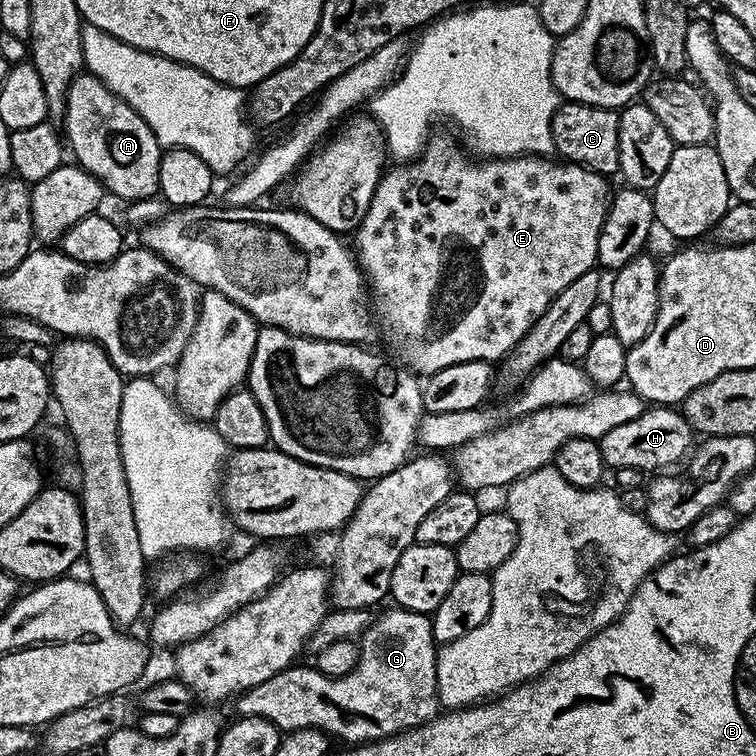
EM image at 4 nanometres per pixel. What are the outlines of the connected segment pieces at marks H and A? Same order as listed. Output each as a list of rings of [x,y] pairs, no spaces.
[[[648,406],[638,418],[633,418],[622,426],[615,426],[598,443],[609,469],[630,466],[646,474],[656,474],[661,470],[671,469],[668,468],[671,464],[679,465],[693,451],[694,433],[686,418],[675,407]]]
[[[78,74],[72,80],[66,94],[66,106],[62,117],[62,132],[67,147],[76,157],[75,163],[90,175],[96,177],[109,193],[121,196],[124,202],[147,200],[155,197],[160,190],[158,166],[162,149],[156,136],[146,121],[137,114],[118,94],[114,94],[106,85],[91,74]]]

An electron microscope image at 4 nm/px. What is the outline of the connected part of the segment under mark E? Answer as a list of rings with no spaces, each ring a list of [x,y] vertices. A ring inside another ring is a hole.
[[[433,135],[425,143],[424,150],[417,159],[401,163],[396,166],[400,168],[392,168],[389,172],[387,169],[381,175],[378,186],[374,190],[374,198],[368,206],[368,212],[365,213],[364,220],[354,233],[357,244],[355,247],[358,249],[358,263],[370,281],[371,291],[373,288],[377,292],[376,304],[380,307],[384,328],[388,331],[389,338],[396,343],[397,354],[405,360],[401,361],[416,374],[421,374],[420,372],[431,374],[446,366],[454,366],[458,362],[467,360],[496,362],[507,357],[508,353],[516,347],[517,342],[528,333],[532,323],[547,310],[552,299],[562,290],[566,290],[566,286],[570,286],[574,278],[582,278],[582,274],[593,271],[597,267],[598,234],[604,225],[604,215],[608,212],[610,200],[610,191],[608,192],[607,186],[604,185],[605,177],[599,172],[592,171],[591,168],[585,168],[583,164],[567,162],[554,164],[548,160],[550,158],[537,158],[532,154],[515,158],[484,158],[477,162],[465,155],[459,147],[456,149],[446,137],[435,136]],[[448,244],[468,244],[470,251],[480,255],[476,260],[477,265],[472,264],[468,268],[468,305],[464,308],[464,328],[456,324],[456,292],[454,289],[438,289],[436,300],[432,300],[430,293],[424,292],[424,283],[427,282],[428,276],[450,276],[454,282],[459,280],[460,276],[456,273],[455,266],[452,265],[452,248]]]

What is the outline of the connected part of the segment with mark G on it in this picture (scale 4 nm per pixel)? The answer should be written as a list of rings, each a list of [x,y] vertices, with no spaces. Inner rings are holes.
[[[392,606],[389,612],[369,623],[363,636],[359,637],[360,653],[354,670],[345,676],[330,678],[319,672],[315,666],[300,668],[293,666],[284,672],[258,682],[250,690],[235,697],[237,713],[240,716],[257,716],[270,721],[281,733],[317,728],[327,732],[329,737],[345,740],[348,746],[370,744],[373,740],[384,740],[428,724],[441,711],[442,705],[436,696],[436,653],[438,645],[434,638],[431,619],[425,613],[411,612],[399,606]]]

